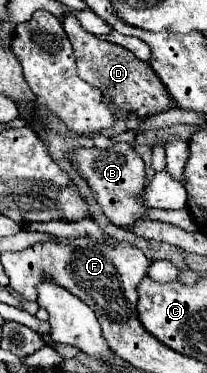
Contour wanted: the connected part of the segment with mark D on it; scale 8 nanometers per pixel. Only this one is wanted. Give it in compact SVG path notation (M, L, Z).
M65 16L61 22L73 44L79 76L91 86L99 88L107 102L115 104L115 108L119 110L135 114L137 118L155 116L155 114L175 108L175 104L171 102L171 94L163 90L163 82L159 82L159 76L155 74L155 70L151 70L147 62L141 62L139 58L135 58L135 54L131 54L129 50L117 44L101 42L97 36L85 32L73 16Z

